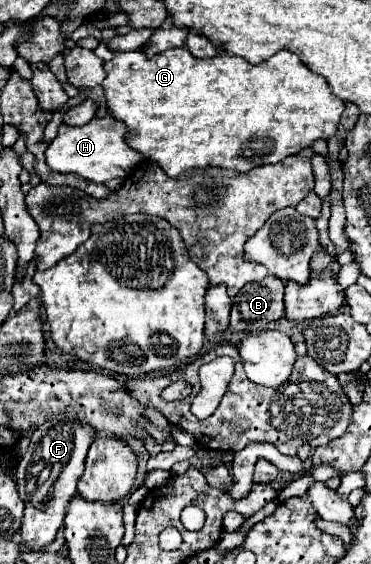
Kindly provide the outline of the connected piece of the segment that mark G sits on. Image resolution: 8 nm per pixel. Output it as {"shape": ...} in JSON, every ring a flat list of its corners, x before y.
{"shape":[[186,47,162,51,152,59,142,51,124,51,106,61,104,71,106,79,102,81,102,89,108,111,128,127,126,143,156,161,168,177,178,177,198,167,224,167,246,173,252,167,282,161,310,147,316,139,330,139,344,111,344,101,332,93,328,83,290,51,278,51,258,65,236,55,198,59]]}

